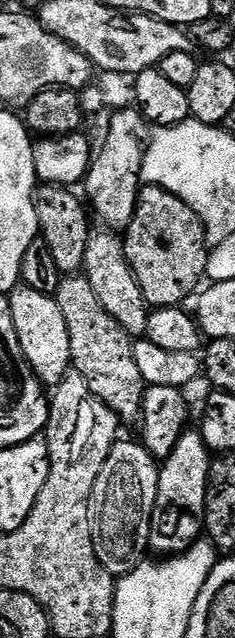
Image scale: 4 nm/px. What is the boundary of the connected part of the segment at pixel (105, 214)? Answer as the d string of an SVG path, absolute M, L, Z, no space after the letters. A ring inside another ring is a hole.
M137 107L122 108L110 120L107 126L106 141L102 149L97 149L96 155L90 161L90 172L85 178L85 199L92 209L93 215L103 220L103 225L114 230L125 229L134 221L134 212L138 209L138 193L143 183L142 163L146 157L144 140L138 136L149 137L152 132L151 125Z

